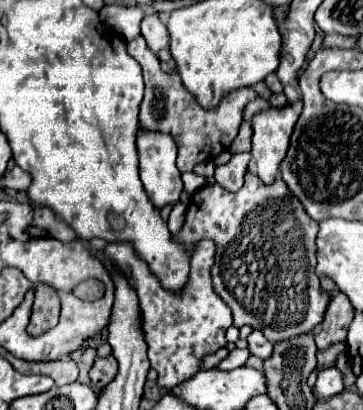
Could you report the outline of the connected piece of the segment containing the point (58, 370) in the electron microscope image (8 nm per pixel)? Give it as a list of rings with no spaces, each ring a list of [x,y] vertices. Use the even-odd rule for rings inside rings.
[[[68,357],[64,361],[52,361],[52,363],[36,363],[36,373],[40,375],[48,375],[56,381],[56,385],[66,385],[66,383],[74,383],[78,377],[78,367],[76,363]]]

